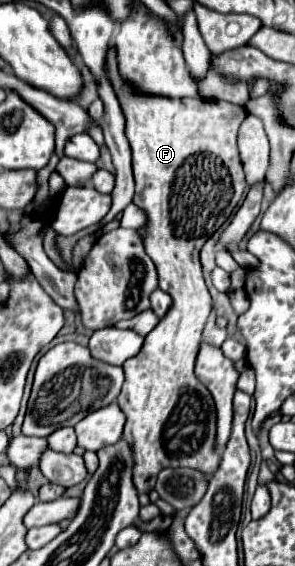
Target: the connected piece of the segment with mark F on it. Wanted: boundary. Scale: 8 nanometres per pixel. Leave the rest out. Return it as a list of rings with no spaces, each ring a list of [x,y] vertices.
[[[107,50],[107,66],[105,66],[105,74],[107,78],[111,78],[111,86],[115,90],[115,96],[119,98],[119,104],[121,104],[121,110],[123,110],[123,116],[125,116],[125,134],[127,134],[127,140],[131,144],[131,150],[133,150],[133,174],[135,174],[135,198],[133,202],[137,206],[141,206],[145,212],[147,212],[147,218],[149,218],[149,224],[147,224],[147,232],[141,234],[143,236],[143,244],[145,244],[145,250],[147,254],[151,256],[151,260],[155,262],[157,266],[157,274],[159,274],[159,288],[163,292],[167,292],[171,298],[173,298],[173,306],[169,308],[169,312],[165,314],[165,318],[159,320],[159,324],[155,326],[155,330],[151,330],[151,334],[145,336],[145,344],[141,348],[141,352],[135,356],[135,358],[129,358],[125,364],[123,364],[123,370],[125,370],[125,384],[123,384],[123,390],[117,398],[121,410],[125,412],[127,416],[127,422],[125,422],[125,432],[123,432],[123,438],[127,440],[127,444],[131,446],[131,456],[133,456],[133,484],[137,488],[139,494],[149,494],[155,486],[155,480],[157,480],[157,474],[163,470],[163,468],[179,468],[179,466],[185,466],[185,468],[197,468],[197,470],[203,470],[207,474],[213,474],[219,466],[219,452],[217,452],[217,446],[215,446],[215,402],[211,398],[211,392],[195,378],[195,354],[199,354],[199,342],[201,342],[201,334],[203,334],[203,328],[205,328],[205,322],[207,322],[207,316],[211,312],[211,296],[207,292],[207,286],[205,286],[205,280],[203,280],[203,270],[201,270],[201,260],[199,260],[199,252],[203,248],[203,244],[213,236],[213,232],[217,232],[227,220],[229,216],[235,212],[237,204],[241,202],[243,194],[245,194],[245,174],[243,174],[243,164],[241,164],[241,158],[239,158],[239,150],[237,150],[237,132],[239,132],[239,126],[241,122],[245,120],[245,110],[243,106],[239,104],[231,104],[231,102],[225,102],[225,100],[207,100],[207,98],[155,98],[155,94],[139,94],[135,90],[135,86],[131,86],[121,74],[119,74],[119,66],[117,66],[117,50]]]

